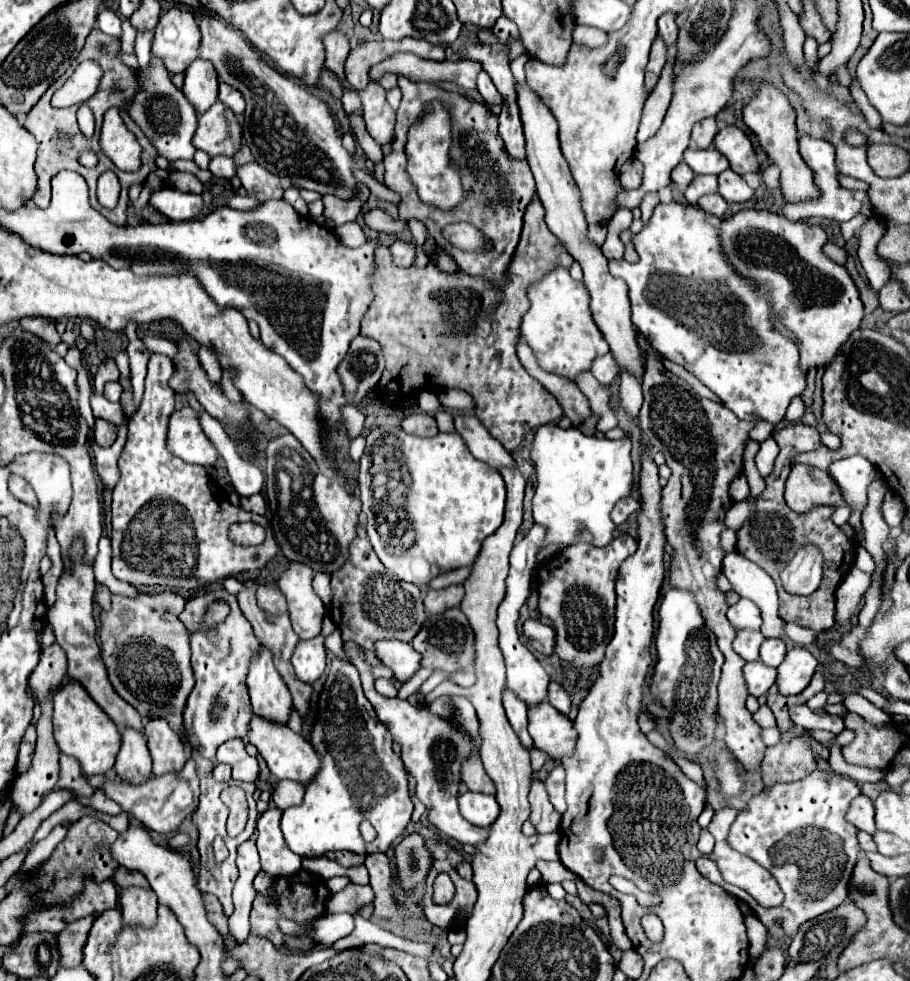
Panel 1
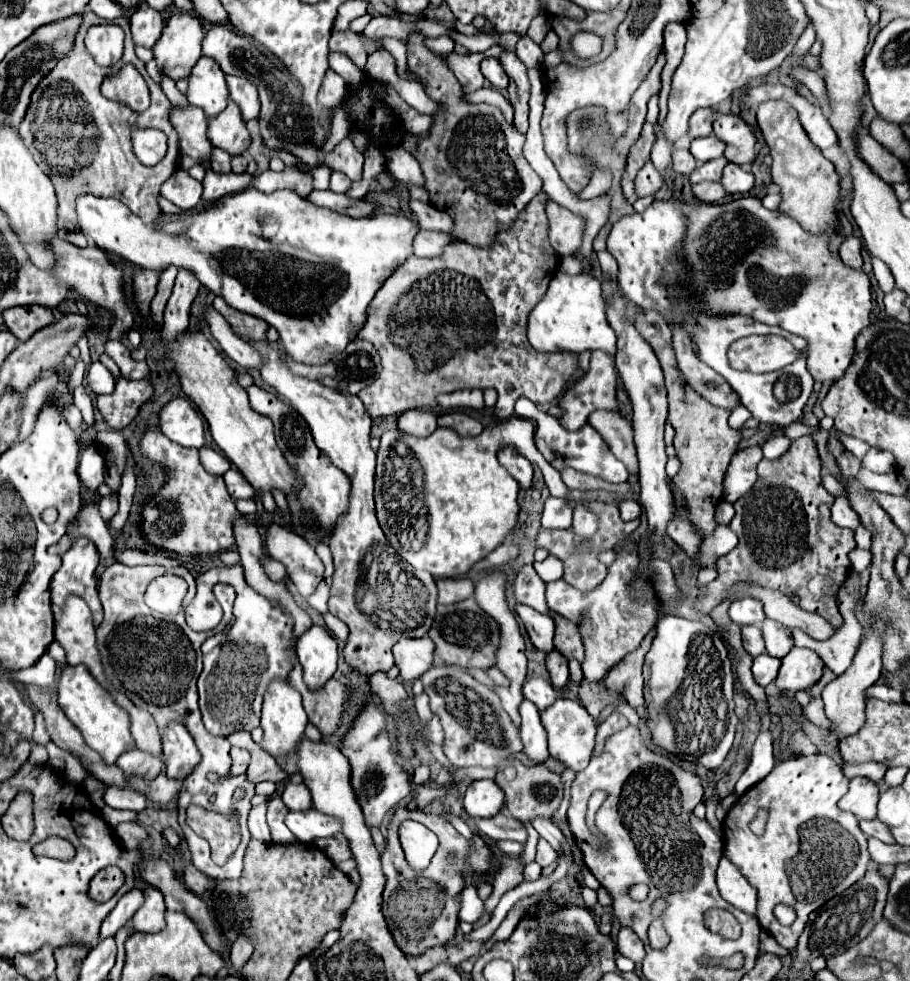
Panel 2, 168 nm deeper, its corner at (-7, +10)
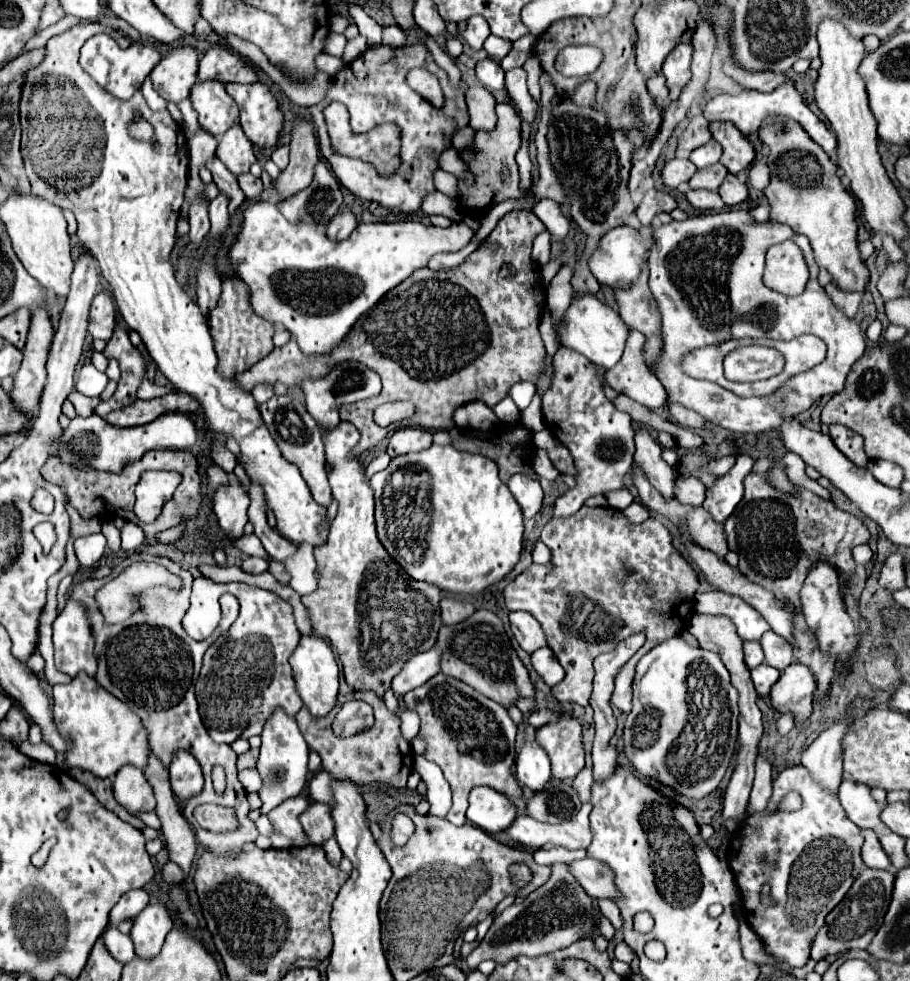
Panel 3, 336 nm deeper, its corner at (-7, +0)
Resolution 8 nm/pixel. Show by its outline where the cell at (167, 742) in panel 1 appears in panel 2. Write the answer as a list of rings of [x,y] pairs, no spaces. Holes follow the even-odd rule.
[[[169,723],[163,729],[163,763],[169,777],[185,779],[195,765],[201,761],[201,755],[195,747],[193,737],[181,723]]]

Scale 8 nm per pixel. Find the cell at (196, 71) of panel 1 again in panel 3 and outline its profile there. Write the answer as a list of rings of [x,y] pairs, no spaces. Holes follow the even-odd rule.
[[[219,81],[197,83],[191,91],[191,101],[199,113],[201,127],[215,137],[221,137],[239,119],[237,103]]]

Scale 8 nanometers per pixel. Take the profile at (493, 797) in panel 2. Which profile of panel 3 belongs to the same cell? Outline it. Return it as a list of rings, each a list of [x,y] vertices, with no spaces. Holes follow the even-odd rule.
[[[475,787],[469,793],[467,821],[481,827],[487,833],[499,833],[513,823],[517,807],[499,791],[489,787]]]

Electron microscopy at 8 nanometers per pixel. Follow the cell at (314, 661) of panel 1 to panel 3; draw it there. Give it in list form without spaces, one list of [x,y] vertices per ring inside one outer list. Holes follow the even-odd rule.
[[[317,635],[303,637],[295,649],[295,653],[289,659],[293,667],[293,677],[295,677],[295,687],[301,695],[303,705],[309,709],[311,715],[315,717],[325,717],[337,703],[337,693],[339,693],[339,667],[335,661],[335,655],[329,647],[329,643]]]

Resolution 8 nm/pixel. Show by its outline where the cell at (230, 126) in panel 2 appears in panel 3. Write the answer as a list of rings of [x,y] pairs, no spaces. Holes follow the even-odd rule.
[[[241,125],[231,127],[225,135],[219,137],[219,147],[217,147],[217,157],[229,167],[233,175],[243,175],[249,171],[249,167],[257,161],[253,143],[245,137]]]

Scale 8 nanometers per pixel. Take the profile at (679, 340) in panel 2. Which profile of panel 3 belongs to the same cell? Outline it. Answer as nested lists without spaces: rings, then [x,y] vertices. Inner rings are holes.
[[[743,209],[723,211],[717,215],[697,215],[697,217],[689,217],[685,221],[671,221],[669,225],[655,227],[648,267],[650,271],[649,289],[657,303],[657,311],[661,311],[661,337],[663,337],[663,355],[657,359],[657,363],[653,363],[655,377],[663,383],[663,387],[667,391],[667,401],[693,409],[711,425],[717,425],[717,427],[723,427],[723,429],[729,429],[729,431],[735,431],[741,435],[777,429],[785,419],[797,417],[797,413],[807,411],[823,395],[839,393],[845,385],[851,365],[865,353],[865,335],[863,335],[863,329],[859,327],[859,323],[855,319],[845,317],[825,295],[823,287],[817,283],[819,267],[813,259],[813,249],[809,245],[809,239],[805,239],[805,235],[791,231],[787,225],[777,225],[771,221],[757,223]],[[787,239],[797,243],[797,247],[803,251],[807,267],[809,267],[809,281],[807,281],[805,293],[801,293],[799,297],[785,297],[763,285],[765,251],[771,245],[783,243]],[[805,333],[813,333],[827,343],[825,361],[805,373],[793,375],[789,381],[785,381],[785,385],[779,391],[775,391],[769,397],[739,397],[739,395],[719,387],[717,383],[693,379],[681,371],[681,357],[703,345],[723,343],[723,341],[729,341],[731,337],[753,337],[753,339],[767,337],[767,339],[789,341],[789,339],[795,339]]]

